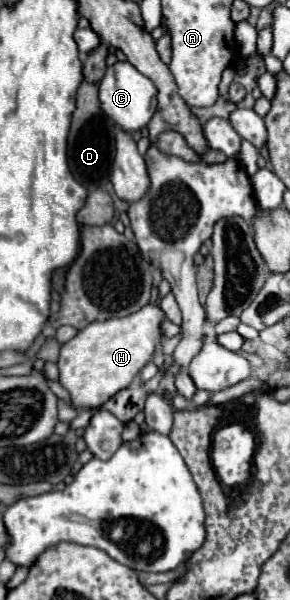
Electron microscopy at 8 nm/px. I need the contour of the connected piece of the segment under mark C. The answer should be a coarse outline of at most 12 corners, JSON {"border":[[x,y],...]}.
{"border":[[133,64],[107,68],[101,110],[125,132],[149,124],[157,88]]}

